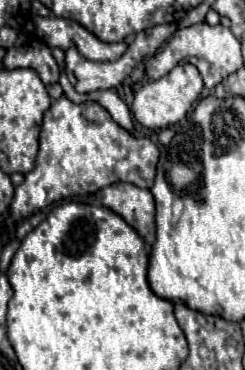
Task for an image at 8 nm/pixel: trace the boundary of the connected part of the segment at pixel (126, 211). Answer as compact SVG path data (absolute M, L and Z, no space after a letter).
M116 183L100 189L96 199L116 215L124 217L148 245L154 243L154 197L148 189L140 189L132 183Z

